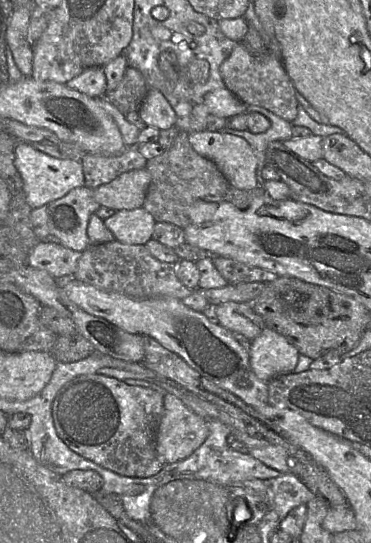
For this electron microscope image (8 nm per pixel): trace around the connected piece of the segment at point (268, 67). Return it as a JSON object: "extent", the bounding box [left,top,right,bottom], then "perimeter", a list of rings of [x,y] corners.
{"extent":[220,42,298,122],"perimeter":[[[240,42],[220,65],[220,75],[225,87],[246,105],[263,107],[277,116],[292,122],[298,114],[296,88],[282,62],[272,53],[252,56]]]}

